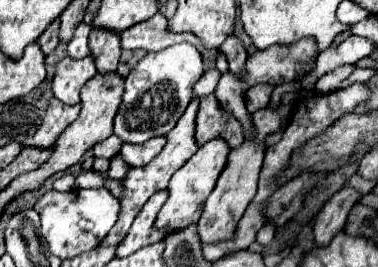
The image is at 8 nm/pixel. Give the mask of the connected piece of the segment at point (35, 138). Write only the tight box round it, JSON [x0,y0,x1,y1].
[22,98,80,148]

